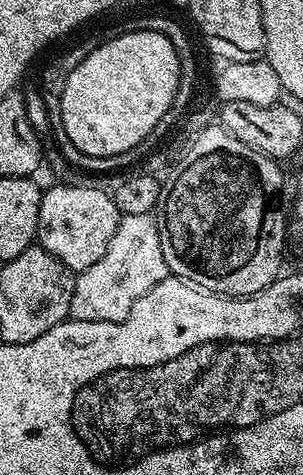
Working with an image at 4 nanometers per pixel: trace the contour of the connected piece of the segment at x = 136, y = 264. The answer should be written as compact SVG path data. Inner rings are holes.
M149 214L121 215L118 230L110 238L110 246L94 266L76 276L74 294L70 298L69 317L82 322L114 322L121 324L130 314L134 302L142 298L158 282L170 275L166 258L162 258L162 242L155 219Z

